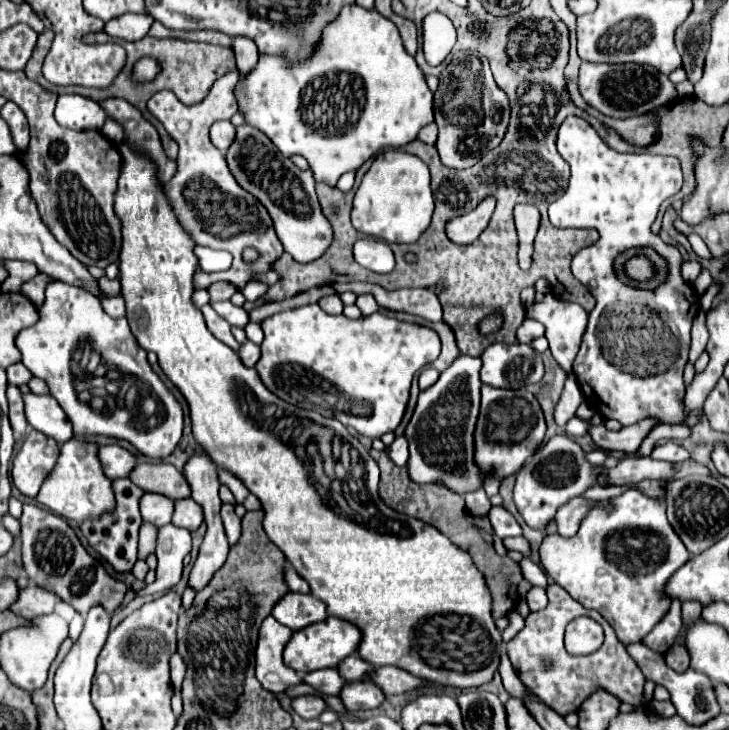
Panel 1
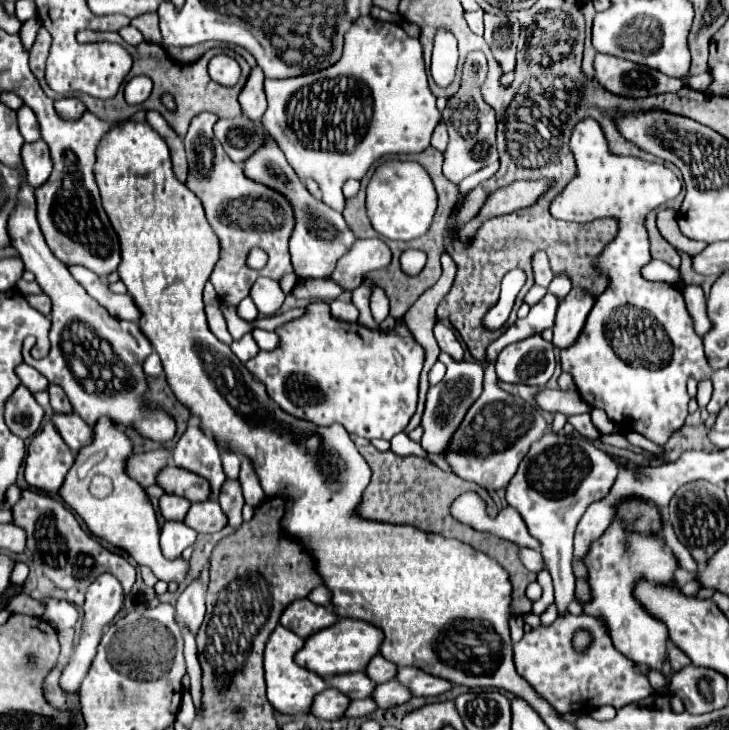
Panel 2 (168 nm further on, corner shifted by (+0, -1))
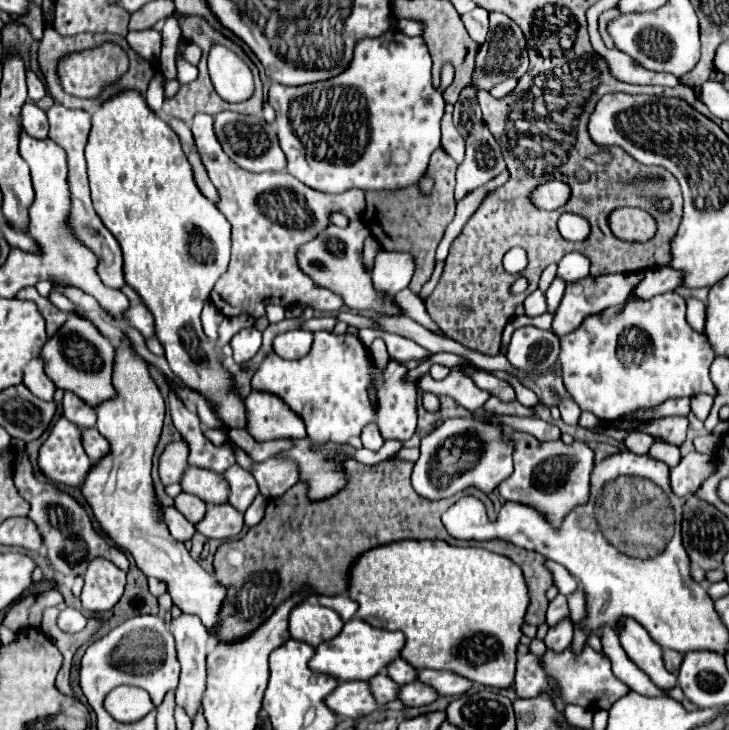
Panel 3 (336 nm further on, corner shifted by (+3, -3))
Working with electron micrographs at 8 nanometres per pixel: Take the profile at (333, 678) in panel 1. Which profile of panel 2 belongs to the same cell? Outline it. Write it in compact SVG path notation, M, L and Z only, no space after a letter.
M352 672L352 674L336 674L330 678L330 686L348 696L354 698L368 698L372 694L372 686L376 686L364 672Z

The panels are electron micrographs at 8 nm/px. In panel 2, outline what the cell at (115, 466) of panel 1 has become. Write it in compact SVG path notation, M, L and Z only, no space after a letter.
M164 448L146 454L130 454L126 462L126 474L134 478L140 486L150 486L154 484L154 478L160 472L160 468L168 464L168 456L170 452Z

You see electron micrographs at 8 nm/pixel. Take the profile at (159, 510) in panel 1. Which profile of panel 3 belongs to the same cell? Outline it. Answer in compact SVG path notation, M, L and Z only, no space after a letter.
M185 492L179 494L179 496L175 498L175 506L177 506L177 510L181 510L183 516L185 516L189 522L193 522L193 524L197 524L197 522L201 522L201 520L205 518L207 504L205 504L201 498L193 496L193 494L185 494Z

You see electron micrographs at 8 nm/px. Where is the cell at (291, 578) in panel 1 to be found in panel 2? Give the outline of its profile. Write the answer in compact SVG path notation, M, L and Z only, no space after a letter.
M318 584L310 594L308 594L308 600L310 602L316 602L316 604L330 604L330 592L326 590L324 584Z

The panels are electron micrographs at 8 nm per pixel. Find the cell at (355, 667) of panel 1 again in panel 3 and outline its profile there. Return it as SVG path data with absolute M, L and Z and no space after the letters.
M399 658L393 664L389 664L387 674L393 676L393 680L397 680L399 684L409 684L409 682L417 680L417 670L409 662L405 662L403 658Z

